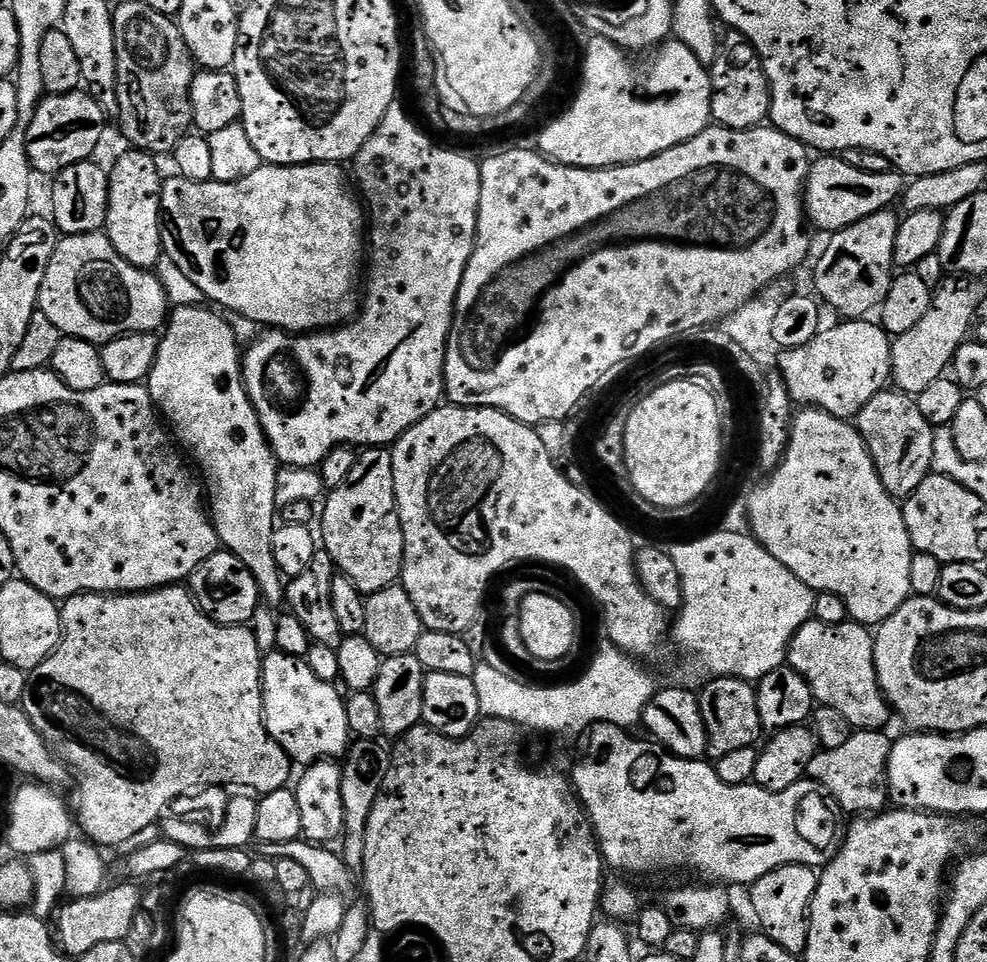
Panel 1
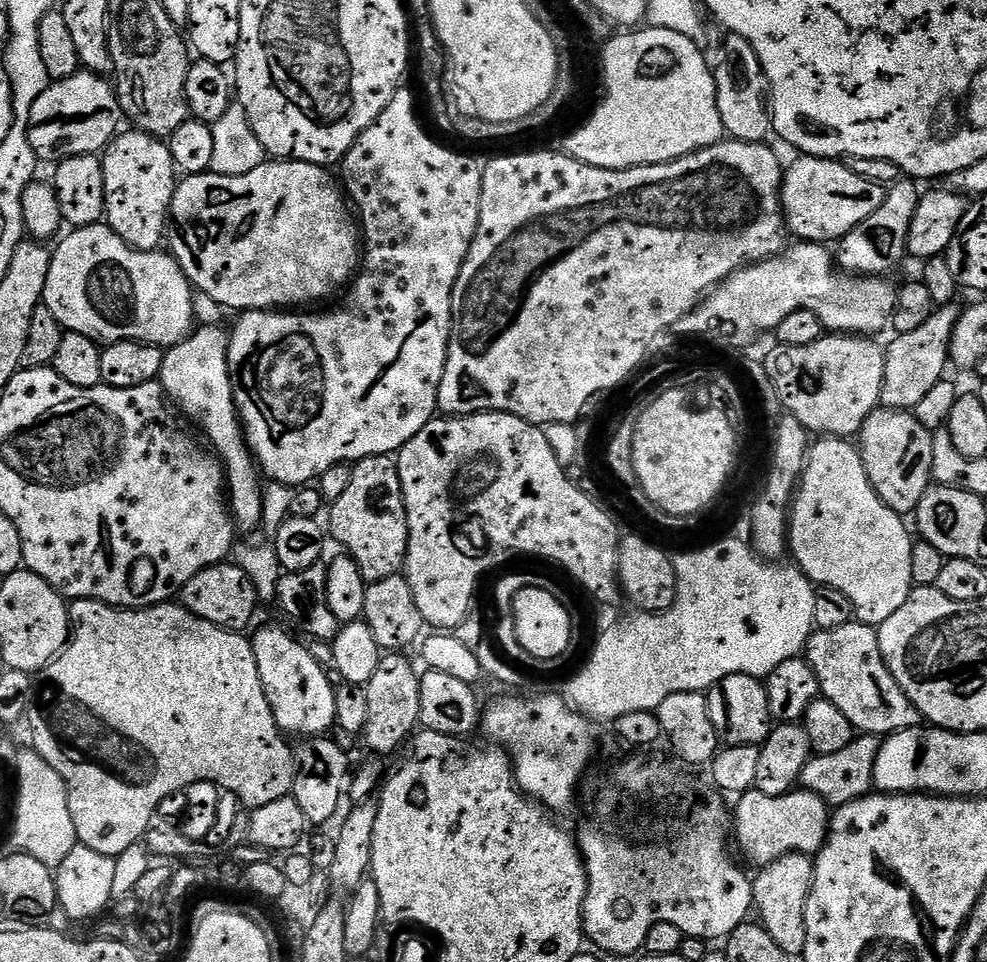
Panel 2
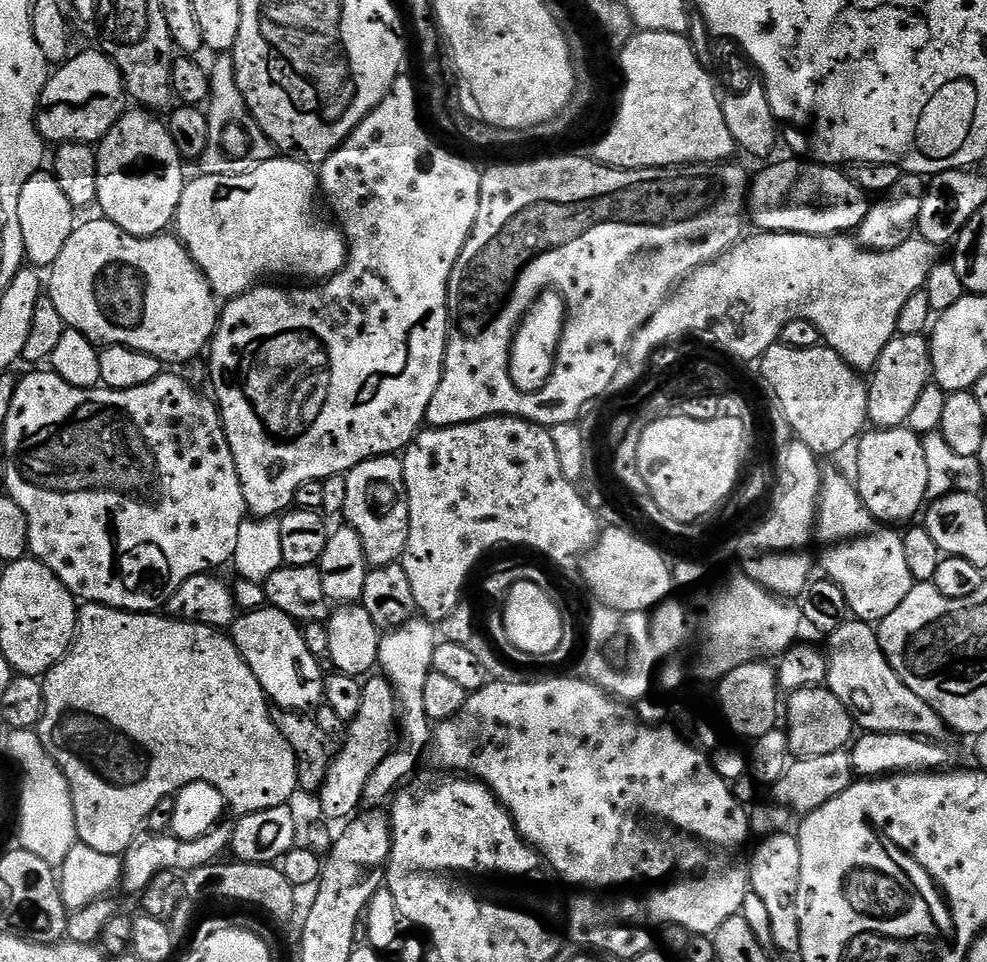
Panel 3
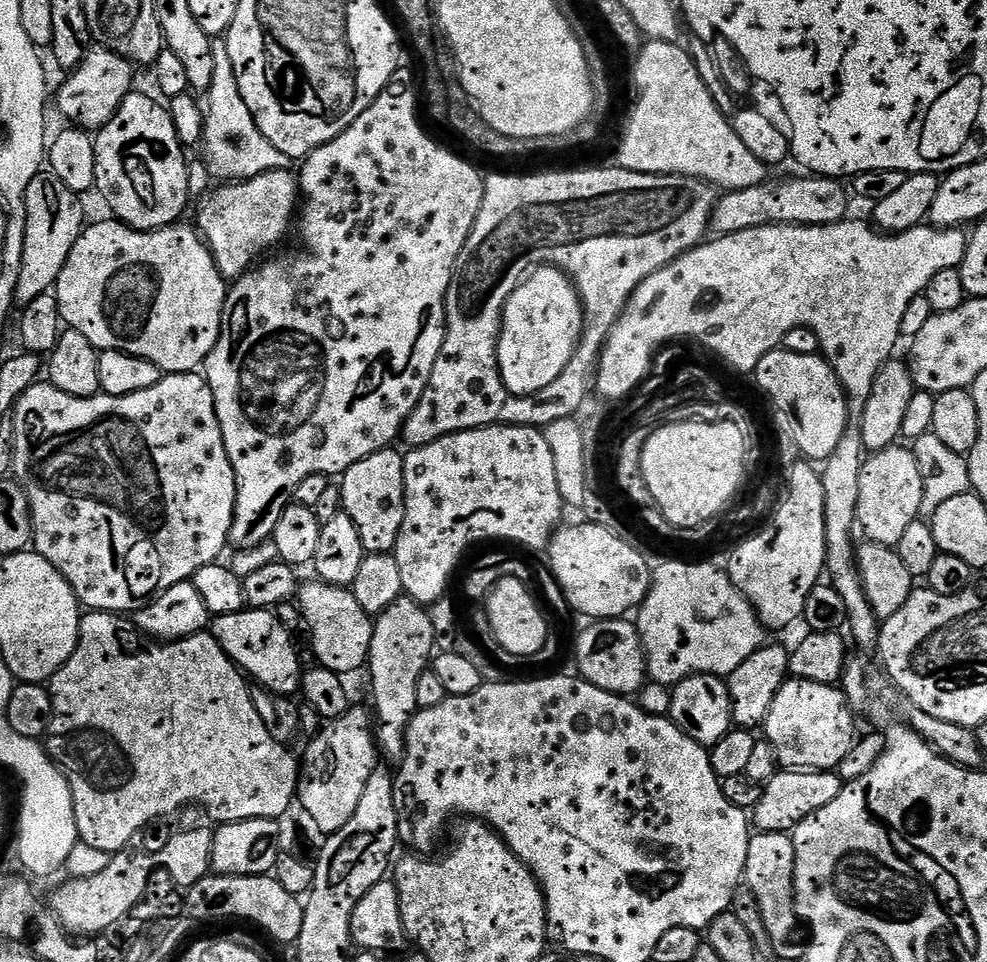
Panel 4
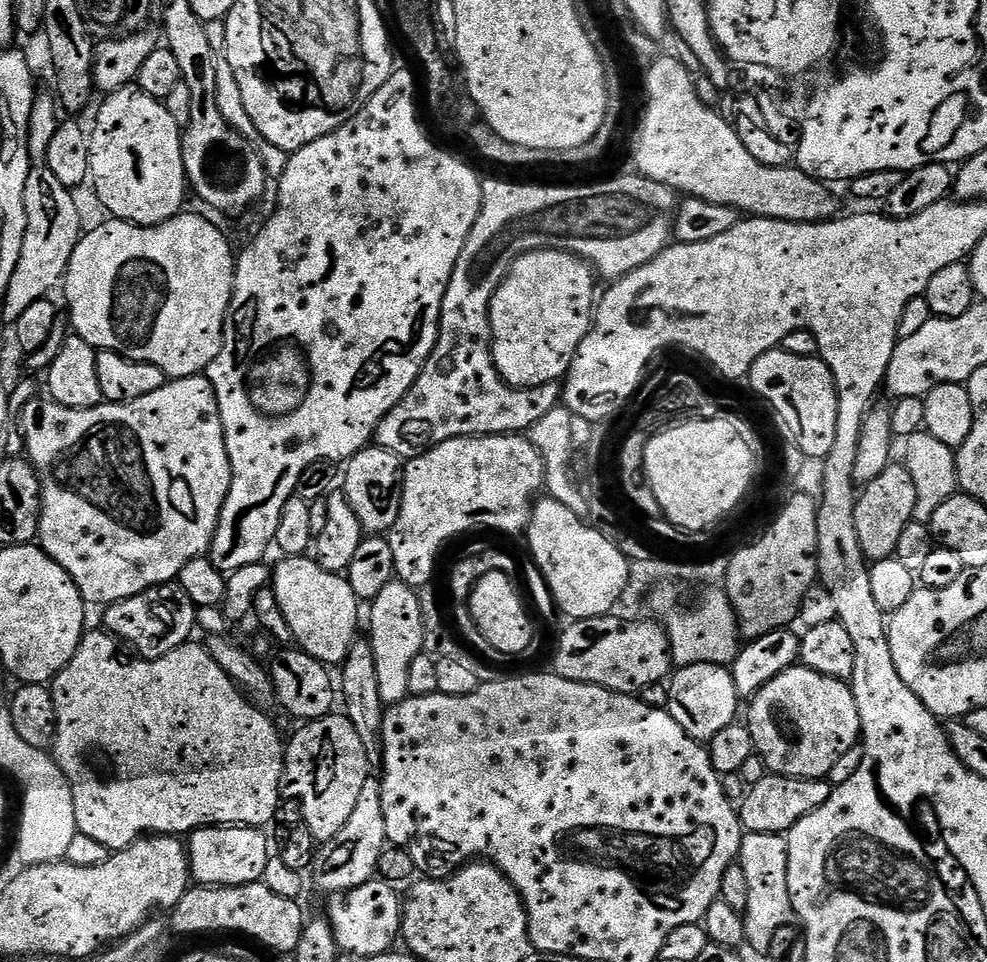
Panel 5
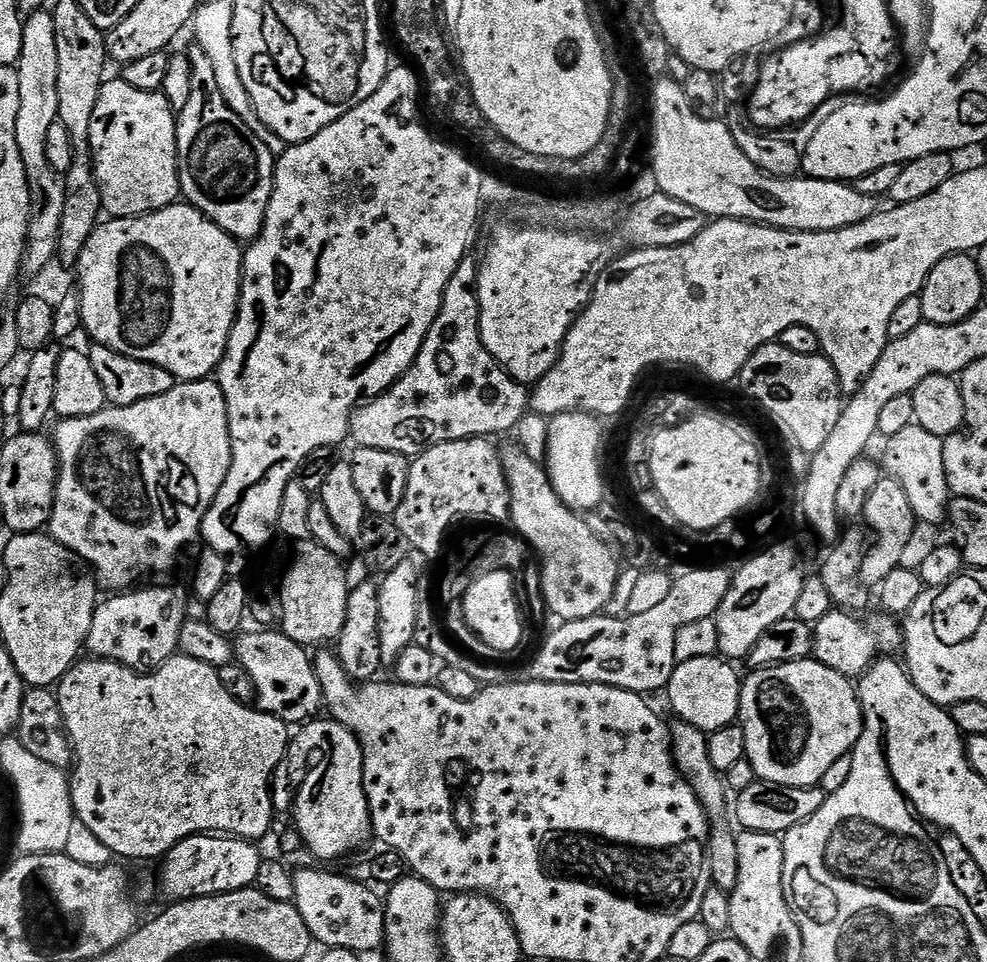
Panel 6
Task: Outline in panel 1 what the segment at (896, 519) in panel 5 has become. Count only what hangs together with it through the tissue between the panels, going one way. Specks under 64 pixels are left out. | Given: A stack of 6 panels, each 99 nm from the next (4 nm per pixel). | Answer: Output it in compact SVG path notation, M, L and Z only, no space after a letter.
M899 390L879 392L870 398L870 402L866 402L866 406L862 406L862 410L854 417L854 423L860 431L860 437L866 442L870 458L878 470L878 478L882 478L882 486L886 486L888 493L897 498L914 494L914 490L918 490L918 486L922 486L924 479L933 471L937 459L934 426L922 418L922 410L918 410L915 399Z

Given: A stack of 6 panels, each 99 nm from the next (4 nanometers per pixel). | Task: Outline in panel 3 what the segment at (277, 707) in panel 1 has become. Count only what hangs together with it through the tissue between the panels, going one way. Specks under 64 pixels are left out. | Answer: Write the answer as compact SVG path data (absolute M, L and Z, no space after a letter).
M265 606L241 613L230 629L232 641L258 678L265 695L283 711L306 712L323 701L324 673L299 628L284 611Z

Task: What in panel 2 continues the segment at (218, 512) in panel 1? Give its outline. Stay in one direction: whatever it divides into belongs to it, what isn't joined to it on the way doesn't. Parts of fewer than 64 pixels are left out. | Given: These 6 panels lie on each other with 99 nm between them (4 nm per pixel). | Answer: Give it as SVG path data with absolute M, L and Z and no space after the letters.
M199 328L165 351L158 380L167 399L177 409L180 407L208 435L207 443L224 465L226 496L230 501L233 521L237 529L244 533L251 528L259 529L264 519L264 488L260 484L262 473L246 447L240 413L236 411L232 397L232 383L228 377L229 333L220 328Z

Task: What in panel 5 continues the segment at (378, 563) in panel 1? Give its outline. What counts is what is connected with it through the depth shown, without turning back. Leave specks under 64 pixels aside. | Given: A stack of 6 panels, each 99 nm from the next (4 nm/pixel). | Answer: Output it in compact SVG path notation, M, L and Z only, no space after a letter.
M369 446L347 461L342 472L342 491L368 534L386 534L398 522L404 489L404 464L400 456L379 446Z

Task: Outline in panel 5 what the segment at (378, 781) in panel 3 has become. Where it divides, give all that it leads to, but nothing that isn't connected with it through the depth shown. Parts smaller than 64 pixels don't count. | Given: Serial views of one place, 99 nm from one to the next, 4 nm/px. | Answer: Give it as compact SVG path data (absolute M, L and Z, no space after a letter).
M394 578L382 588L378 598L370 604L370 634L368 641L374 650L374 662L378 666L378 691L386 706L401 704L408 699L410 686L410 662L418 658L424 649L424 628L418 592Z

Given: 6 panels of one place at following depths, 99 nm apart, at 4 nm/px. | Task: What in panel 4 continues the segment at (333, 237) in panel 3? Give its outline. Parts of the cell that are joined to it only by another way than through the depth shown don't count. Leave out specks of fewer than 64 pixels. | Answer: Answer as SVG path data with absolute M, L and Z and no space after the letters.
M267 172L249 180L228 182L201 198L194 224L225 278L243 276L265 255L267 248L274 247L287 234L288 223L293 223L298 208L298 180L290 173Z

